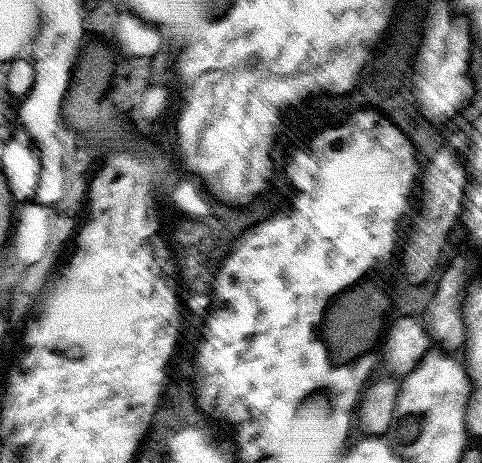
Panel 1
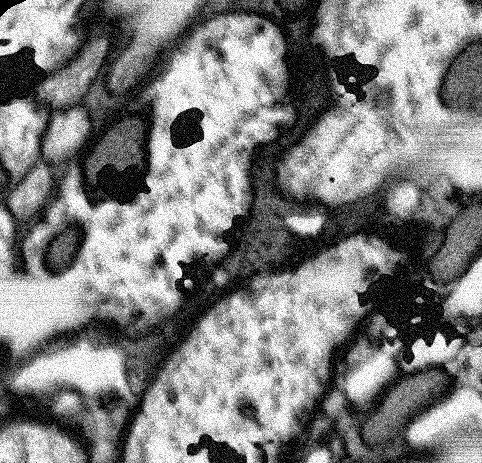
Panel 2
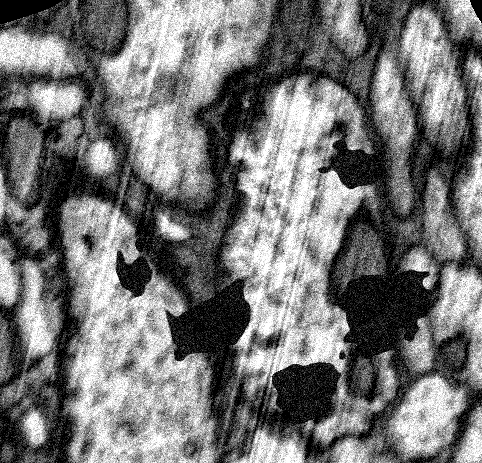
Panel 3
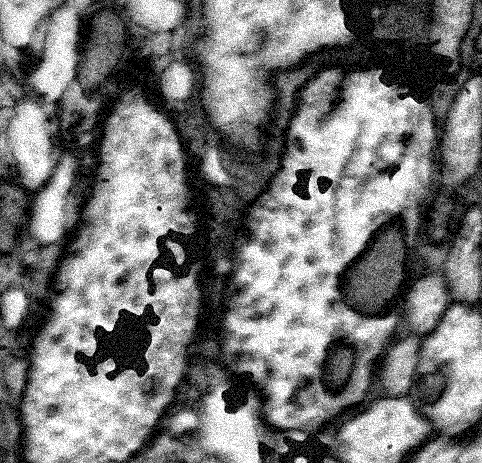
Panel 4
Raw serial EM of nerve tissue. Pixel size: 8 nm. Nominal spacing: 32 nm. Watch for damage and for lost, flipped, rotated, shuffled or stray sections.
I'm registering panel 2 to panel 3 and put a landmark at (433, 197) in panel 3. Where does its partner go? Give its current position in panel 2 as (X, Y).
(98, 55)

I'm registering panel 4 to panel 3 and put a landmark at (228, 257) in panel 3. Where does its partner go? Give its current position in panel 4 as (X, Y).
(255, 220)

